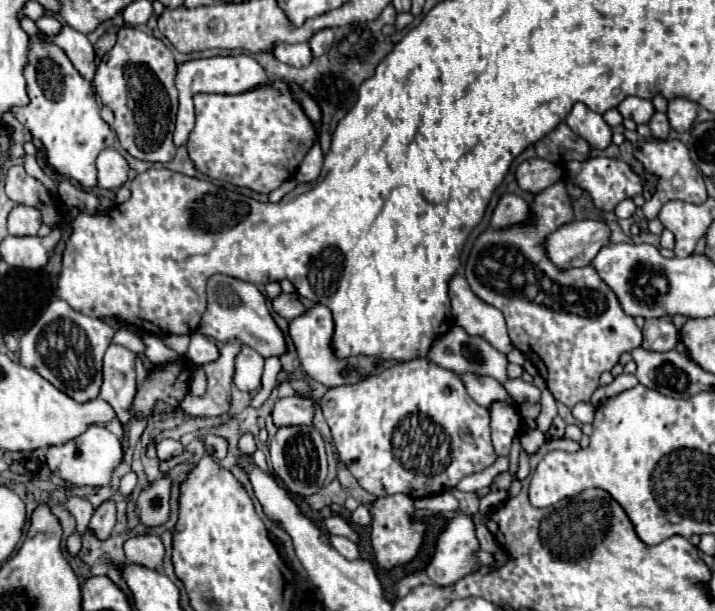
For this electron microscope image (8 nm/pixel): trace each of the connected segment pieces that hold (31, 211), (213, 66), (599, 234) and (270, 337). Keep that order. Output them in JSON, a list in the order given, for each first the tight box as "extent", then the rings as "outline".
[{"extent":[9,205,41,235],"outline":[[[17,205],[9,213],[9,235],[37,235],[41,227],[41,211],[37,207]]]},{"extent":[175,55,273,145],"outline":[[[227,55],[227,57],[209,57],[209,59],[195,59],[181,63],[177,67],[177,89],[179,89],[179,113],[177,113],[177,127],[175,127],[175,145],[183,145],[195,125],[193,113],[193,93],[197,91],[229,91],[245,93],[255,87],[271,87],[273,79],[265,73],[265,69],[249,55]]]},{"extent":[545,221,609,269],"outline":[[[571,221],[545,237],[545,255],[559,269],[573,269],[589,265],[605,245],[609,227],[603,221]]]},{"extent":[199,275,287,357],"outline":[[[215,275],[207,283],[207,311],[201,317],[199,331],[205,337],[213,337],[217,341],[229,341],[239,339],[241,343],[255,349],[261,357],[281,357],[287,353],[287,343],[283,331],[273,321],[265,295],[247,281],[227,277],[227,275]]]}]

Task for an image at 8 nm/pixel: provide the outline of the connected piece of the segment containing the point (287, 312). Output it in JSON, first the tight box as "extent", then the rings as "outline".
{"extent":[273,293,307,321],"outline":[[[281,293],[277,299],[273,299],[273,309],[275,309],[281,317],[285,317],[287,321],[291,321],[291,319],[295,319],[295,317],[301,317],[301,315],[307,311],[307,307],[299,301],[299,297],[297,297],[295,293],[291,293],[291,295]]]}

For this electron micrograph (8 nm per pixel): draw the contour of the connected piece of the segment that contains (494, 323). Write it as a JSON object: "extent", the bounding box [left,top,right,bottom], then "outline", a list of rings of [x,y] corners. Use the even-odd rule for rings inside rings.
{"extent":[449,275,513,353],"outline":[[[455,275],[449,283],[449,295],[453,305],[453,317],[459,327],[465,327],[465,331],[473,337],[483,337],[501,353],[509,353],[513,349],[501,311],[481,301],[471,291],[467,279]]]}

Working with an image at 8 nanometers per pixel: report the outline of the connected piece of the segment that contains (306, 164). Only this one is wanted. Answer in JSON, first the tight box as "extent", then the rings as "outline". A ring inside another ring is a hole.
{"extent":[295,143,323,181],"outline":[[[315,143],[315,145],[307,151],[305,159],[301,161],[301,165],[299,165],[297,173],[295,173],[295,179],[297,179],[297,181],[315,181],[315,179],[319,177],[321,165],[323,165],[323,153],[321,153],[319,143]]]}

